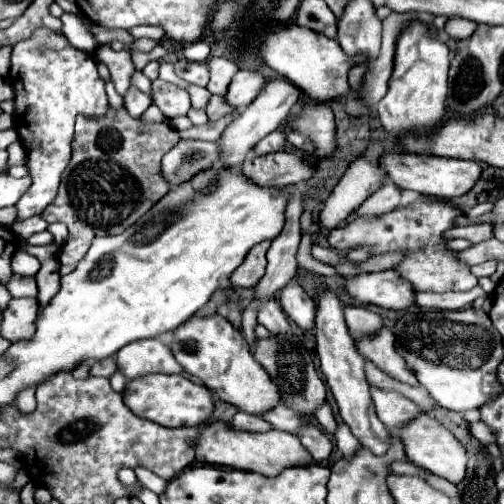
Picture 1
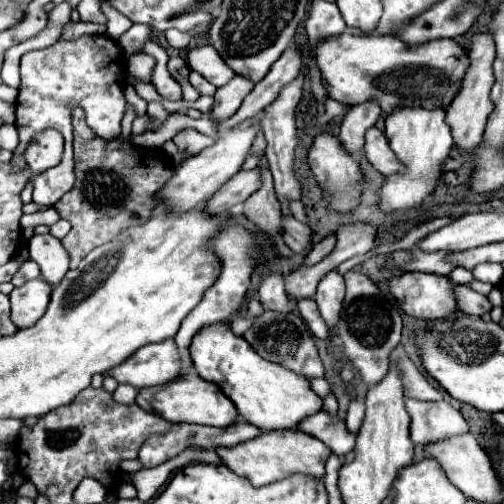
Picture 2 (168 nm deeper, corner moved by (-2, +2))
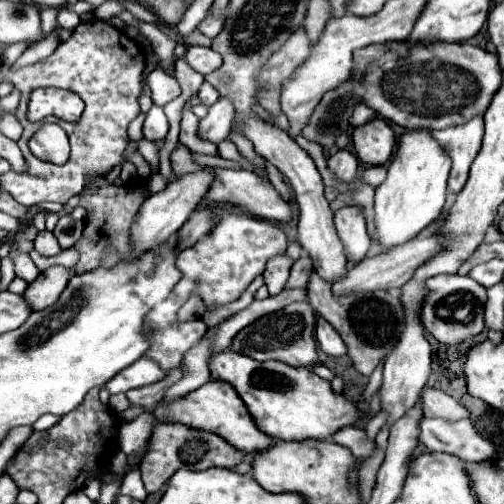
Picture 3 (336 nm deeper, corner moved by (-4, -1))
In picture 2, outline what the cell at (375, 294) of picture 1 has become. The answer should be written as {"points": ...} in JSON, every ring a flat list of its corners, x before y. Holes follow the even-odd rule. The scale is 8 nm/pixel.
{"points":[[406,272,390,280,390,292,404,312,426,322,458,316,454,286,448,276,424,272]]}

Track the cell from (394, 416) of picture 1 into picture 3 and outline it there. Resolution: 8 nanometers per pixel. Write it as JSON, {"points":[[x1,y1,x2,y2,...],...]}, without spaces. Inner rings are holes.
{"points":[[440,417,420,419,418,441,428,451,456,455,462,461,484,461,494,455,494,445,480,437,470,419,446,421]]}

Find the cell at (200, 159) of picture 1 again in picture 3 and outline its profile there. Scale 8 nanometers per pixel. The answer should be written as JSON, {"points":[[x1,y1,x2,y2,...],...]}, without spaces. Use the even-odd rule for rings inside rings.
{"points":[[182,111,180,143,186,145,190,151,204,153,204,155,216,155,216,145,210,143,210,141,204,141,198,135,198,123,200,123,200,119,192,111]]}

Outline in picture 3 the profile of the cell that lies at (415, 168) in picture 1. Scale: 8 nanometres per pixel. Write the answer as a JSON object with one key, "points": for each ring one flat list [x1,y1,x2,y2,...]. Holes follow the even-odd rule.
{"points":[[374,117,372,121,356,127,352,139,356,155,372,167,387,165,397,142,394,131,382,117]]}

